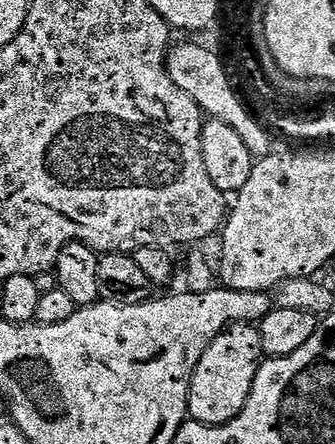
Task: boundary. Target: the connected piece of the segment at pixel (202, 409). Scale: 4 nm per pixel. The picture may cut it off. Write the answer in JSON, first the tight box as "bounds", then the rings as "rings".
{"bounds":[188,324,261,426],"rings":[[[233,324],[220,333],[210,344],[210,348],[202,352],[202,360],[198,360],[192,373],[188,385],[188,418],[193,422],[201,422],[204,426],[225,426],[230,420],[237,418],[250,396],[250,388],[261,361],[260,332],[255,325]]]}

